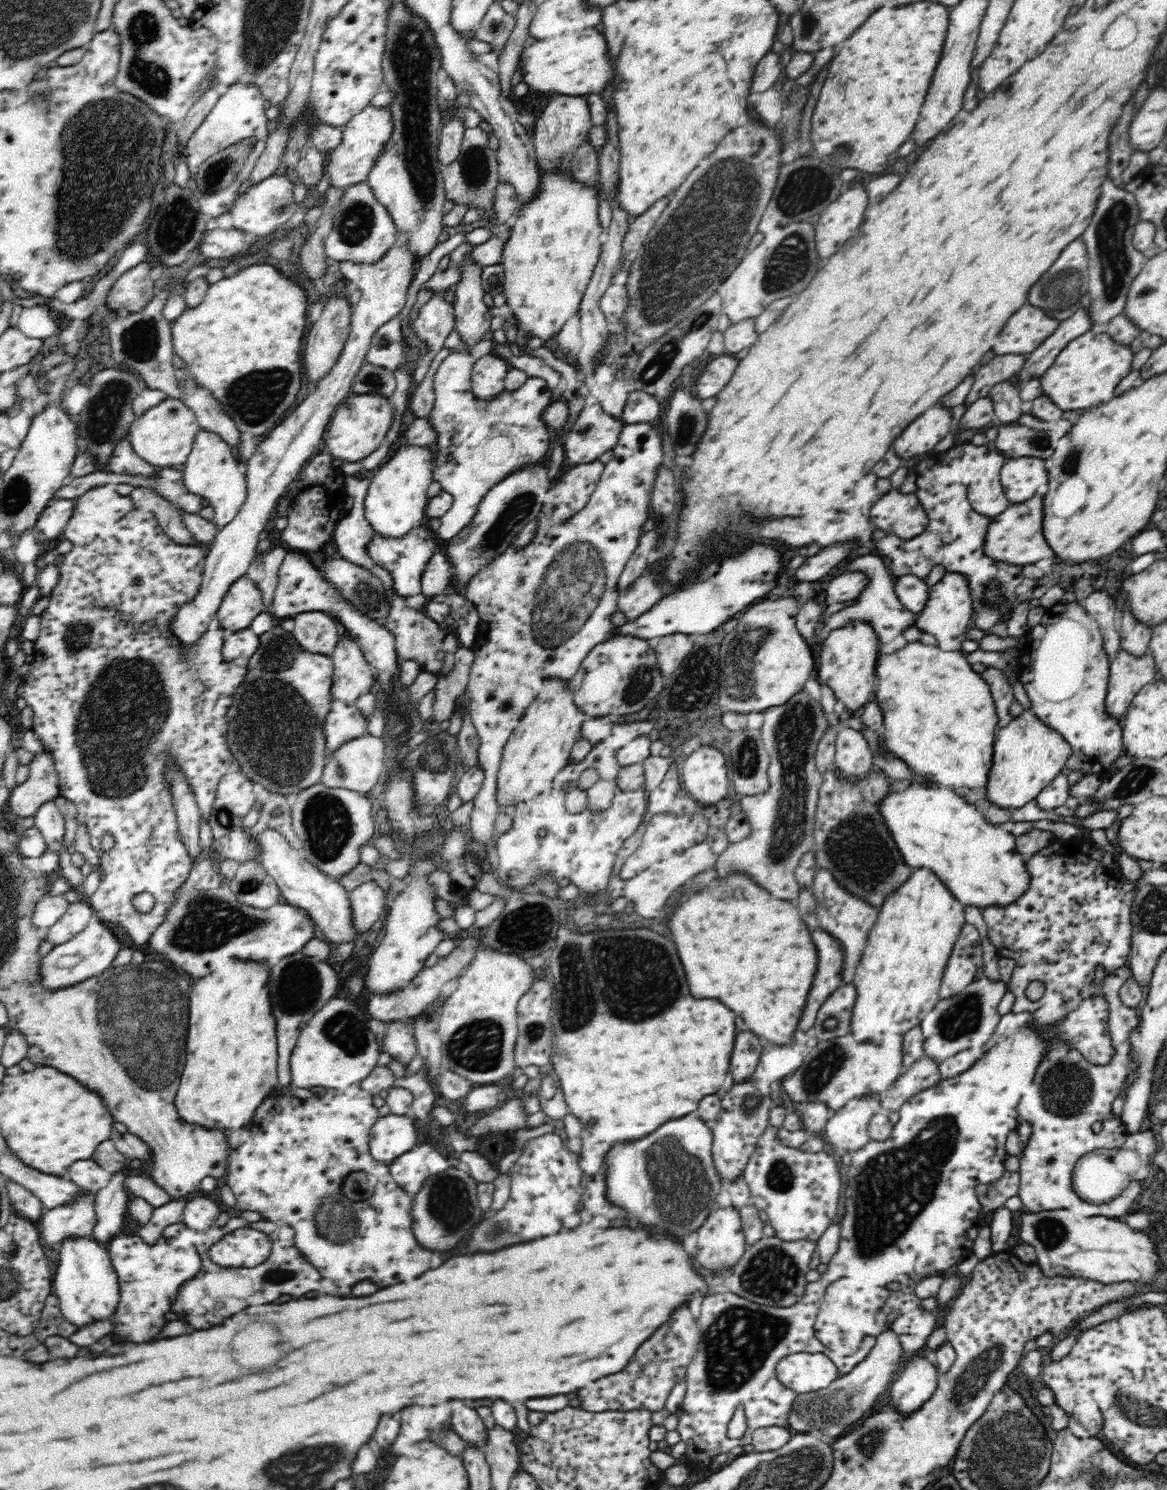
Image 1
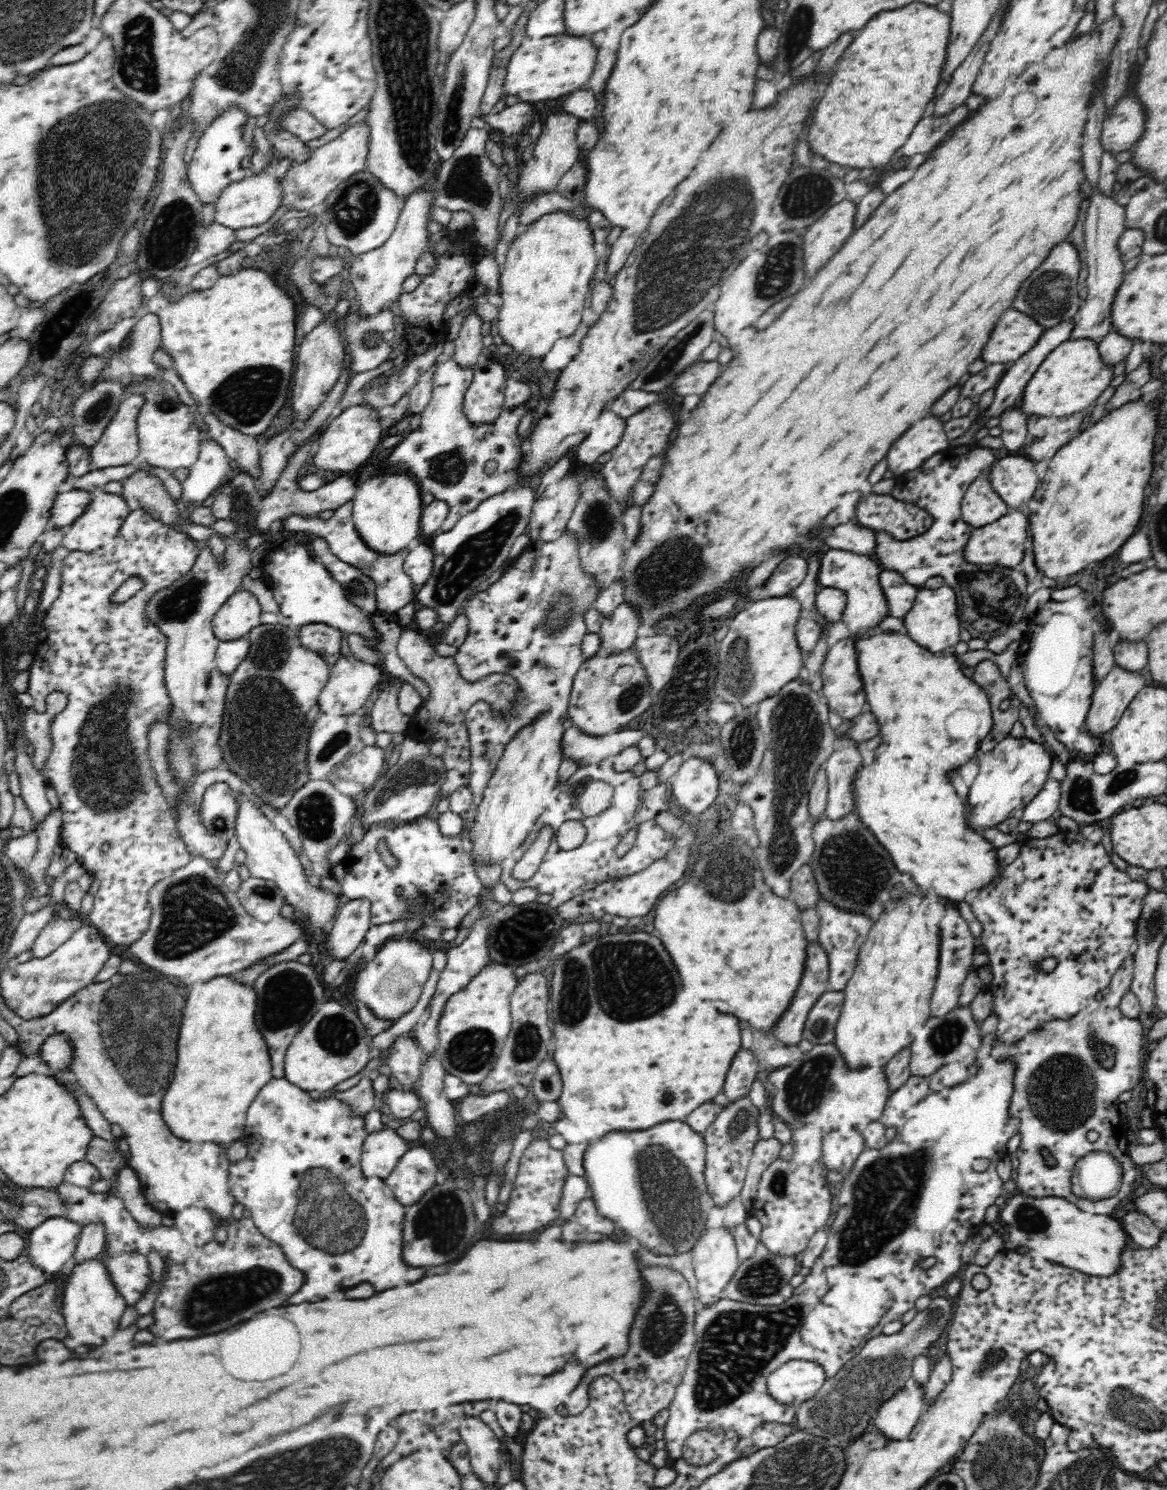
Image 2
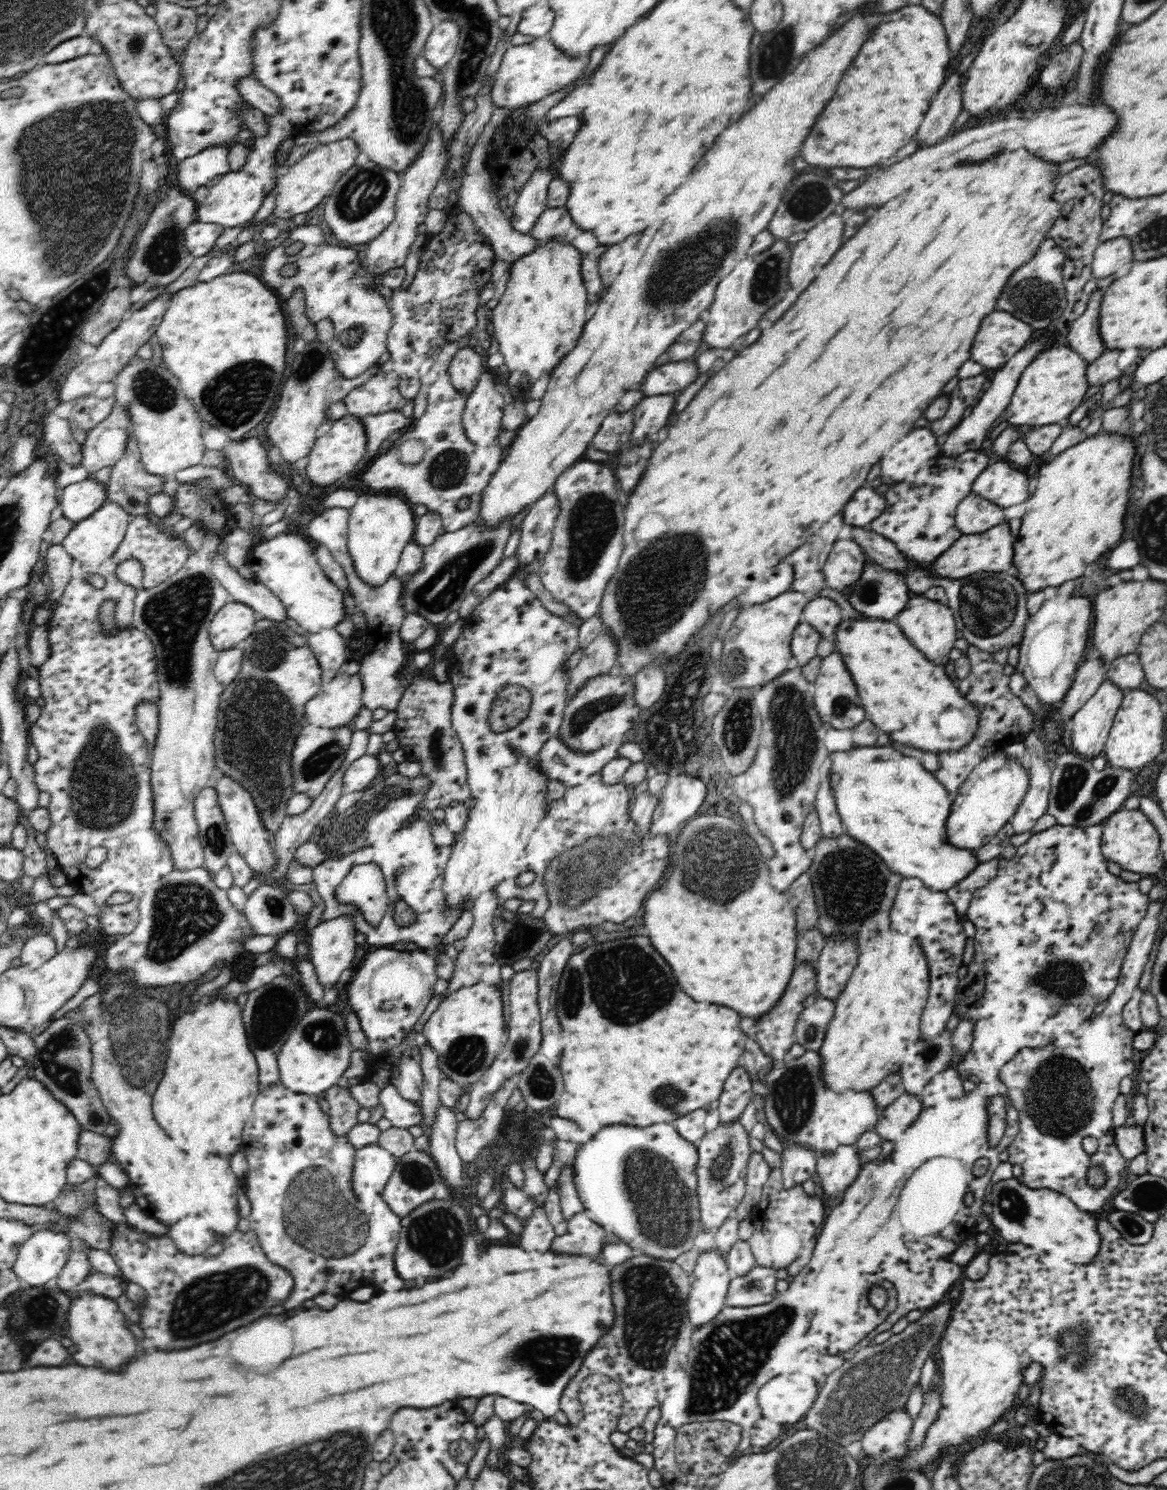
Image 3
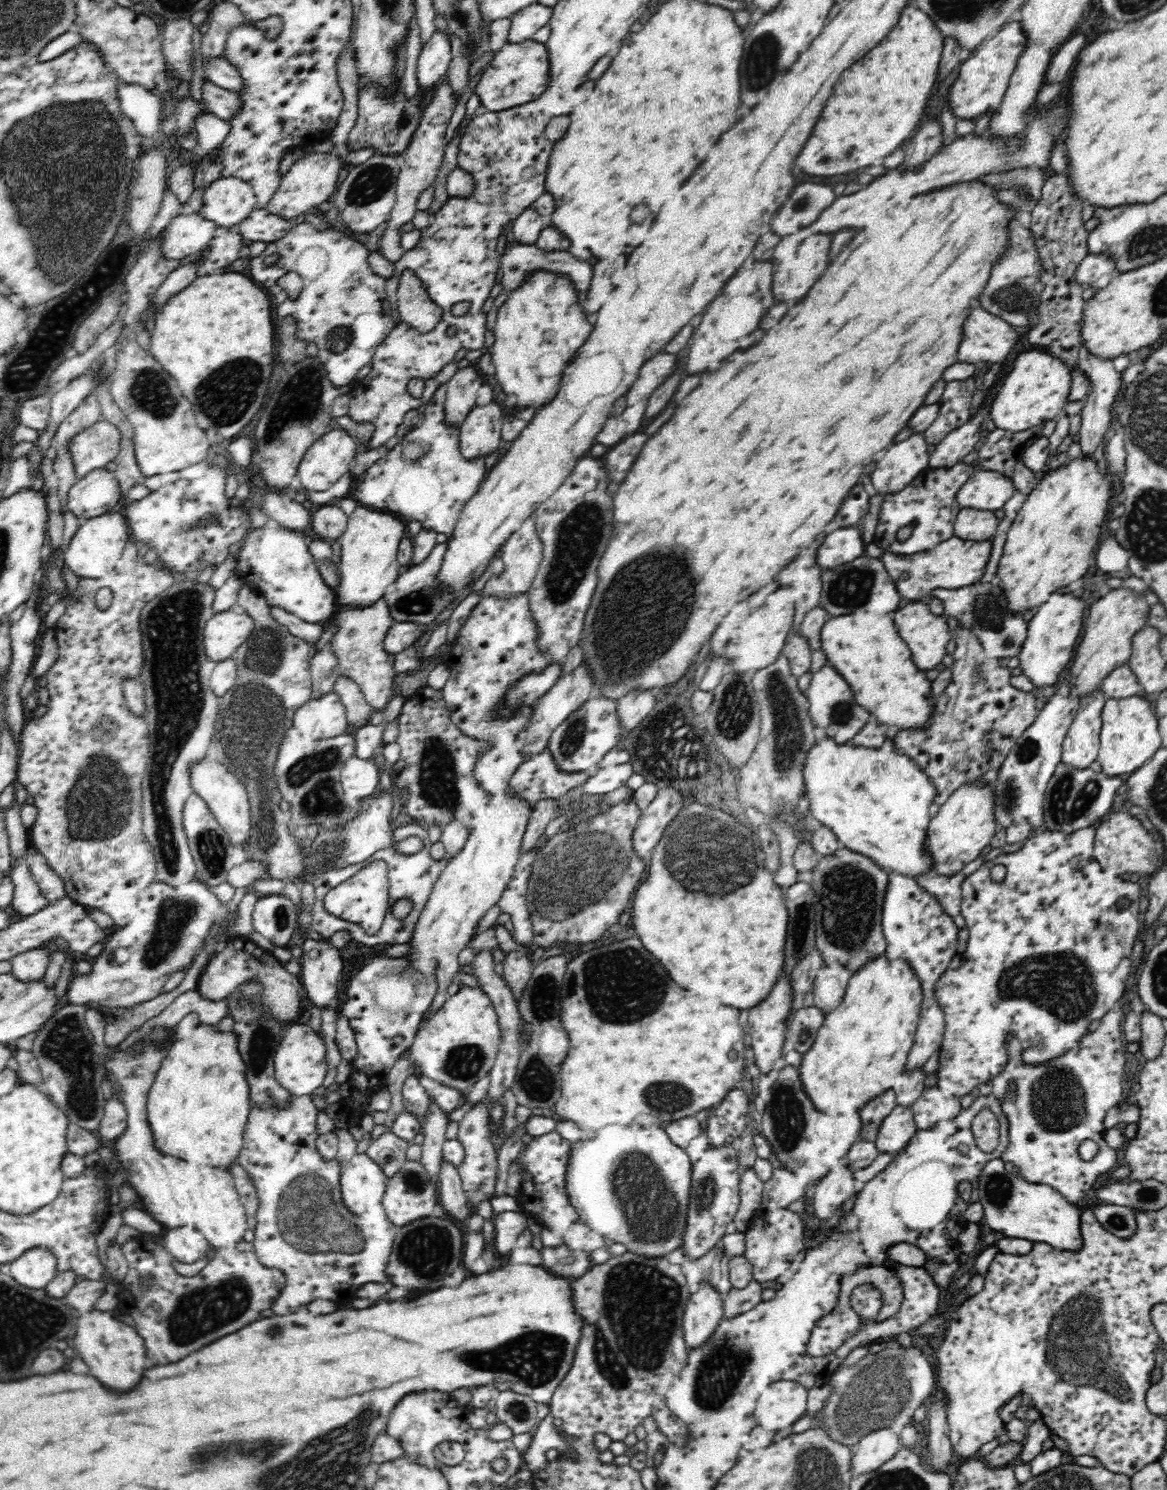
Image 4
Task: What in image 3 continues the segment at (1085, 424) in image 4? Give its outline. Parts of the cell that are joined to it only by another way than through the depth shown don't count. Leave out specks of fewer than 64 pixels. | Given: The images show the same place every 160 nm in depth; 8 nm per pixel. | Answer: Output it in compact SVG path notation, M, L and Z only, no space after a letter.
M1096 289L1091 295L1087 309L1070 324L1070 330L1066 335L1071 350L1074 350L1086 364L1094 362L1104 354L1105 347L1098 333L1098 310L1100 300L1105 289Z

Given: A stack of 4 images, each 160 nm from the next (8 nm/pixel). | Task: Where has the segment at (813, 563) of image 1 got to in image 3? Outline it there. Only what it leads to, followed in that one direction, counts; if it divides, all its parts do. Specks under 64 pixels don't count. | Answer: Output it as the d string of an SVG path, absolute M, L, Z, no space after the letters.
M780 562L778 566L774 566L774 574L766 574L766 578L752 582L750 588L738 596L738 606L748 608L754 604L766 603L770 598L774 599L784 592L791 591L793 577L791 564Z

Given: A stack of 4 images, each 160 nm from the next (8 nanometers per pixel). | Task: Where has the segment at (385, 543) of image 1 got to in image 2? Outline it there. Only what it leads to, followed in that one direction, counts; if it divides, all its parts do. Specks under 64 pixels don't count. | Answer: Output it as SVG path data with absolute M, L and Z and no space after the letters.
M352 501L346 502L334 510L332 516L327 520L320 517L306 517L290 515L285 519L283 528L294 532L305 531L310 532L316 537L320 537L328 543L328 549L342 562L354 566L358 571L368 576L375 585L376 611L396 614L402 607L411 604L415 600L416 586L413 581L405 574L403 563L407 550L397 552L393 555L384 555L382 553L374 553L370 547L366 547L366 543L360 539L356 527L351 520Z

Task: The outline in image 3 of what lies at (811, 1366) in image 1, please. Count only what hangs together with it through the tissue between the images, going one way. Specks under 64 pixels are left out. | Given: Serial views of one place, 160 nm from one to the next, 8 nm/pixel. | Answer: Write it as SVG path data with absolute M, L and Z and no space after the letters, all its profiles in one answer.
M789 1371L771 1378L758 1390L760 1418L785 1426L800 1425L819 1393L816 1381L800 1378Z

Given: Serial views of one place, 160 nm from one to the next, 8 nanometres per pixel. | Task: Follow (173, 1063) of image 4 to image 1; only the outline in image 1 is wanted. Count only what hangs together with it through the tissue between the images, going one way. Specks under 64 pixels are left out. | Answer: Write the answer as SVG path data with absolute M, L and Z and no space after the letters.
M254 961L226 962L192 984L186 1066L174 1096L175 1110L184 1123L219 1131L242 1128L250 1124L264 1098L280 1086L268 970Z

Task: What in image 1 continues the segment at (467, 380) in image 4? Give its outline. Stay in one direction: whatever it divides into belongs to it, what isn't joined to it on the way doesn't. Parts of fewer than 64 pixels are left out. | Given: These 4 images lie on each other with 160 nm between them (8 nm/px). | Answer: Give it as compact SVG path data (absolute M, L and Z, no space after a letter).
M466 261L460 264L461 281L455 285L455 329L463 346L473 347L490 335L490 307L484 303L481 285L482 265Z

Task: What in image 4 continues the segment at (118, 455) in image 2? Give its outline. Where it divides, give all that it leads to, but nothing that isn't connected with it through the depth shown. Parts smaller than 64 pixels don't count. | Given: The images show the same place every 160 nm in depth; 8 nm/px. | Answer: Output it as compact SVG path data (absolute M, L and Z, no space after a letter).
M104 420L86 426L68 440L68 455L81 479L92 470L105 468L118 456L121 434L117 426Z

